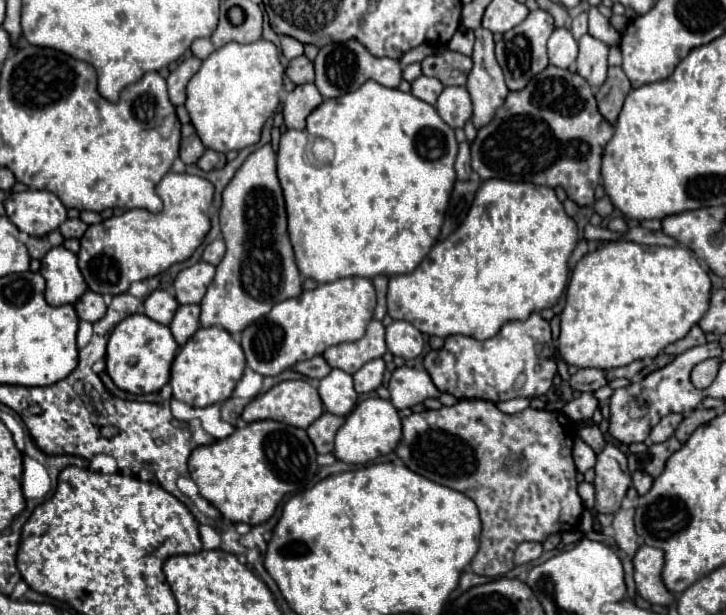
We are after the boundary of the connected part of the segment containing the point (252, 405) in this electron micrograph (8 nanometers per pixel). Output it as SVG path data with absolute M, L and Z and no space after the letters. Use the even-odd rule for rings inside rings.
M287 380L281 382L277 386L273 386L269 392L259 394L255 400L251 400L241 418L245 422L257 422L257 420L277 420L277 422L285 422L291 424L295 428L309 428L319 416L323 414L323 402L319 398L317 388L313 388L309 382L305 380Z

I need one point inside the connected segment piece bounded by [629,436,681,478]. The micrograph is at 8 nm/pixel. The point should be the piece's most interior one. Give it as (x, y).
(652, 462)

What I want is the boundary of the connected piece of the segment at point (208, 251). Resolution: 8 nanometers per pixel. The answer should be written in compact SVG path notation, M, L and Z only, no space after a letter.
M217 238L211 244L207 244L207 248L203 252L203 260L217 266L221 262L223 254L225 254L225 242L223 242L223 238Z

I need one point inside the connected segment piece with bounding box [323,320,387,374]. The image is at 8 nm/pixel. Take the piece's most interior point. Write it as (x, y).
(350, 356)

